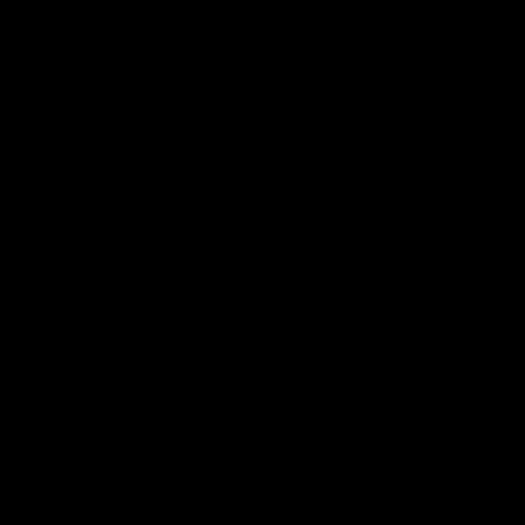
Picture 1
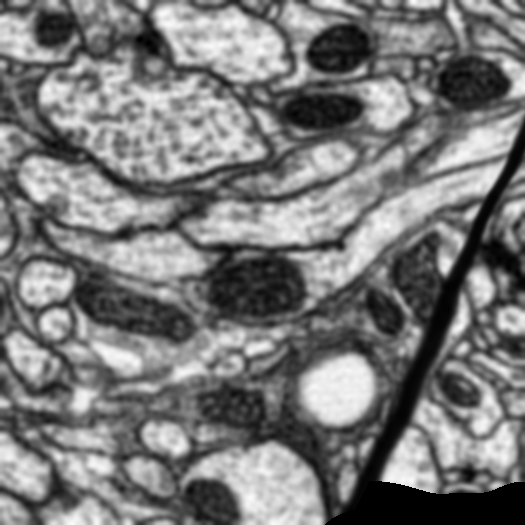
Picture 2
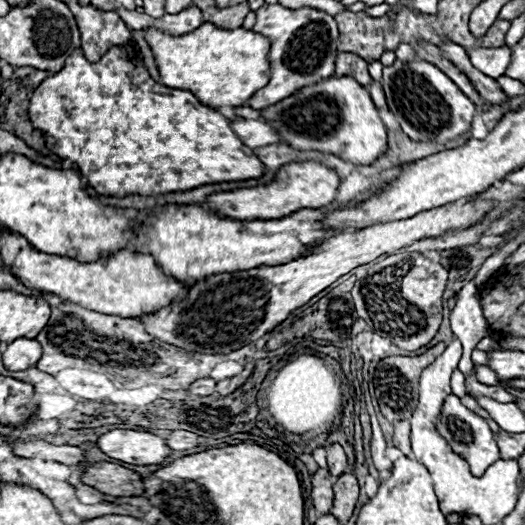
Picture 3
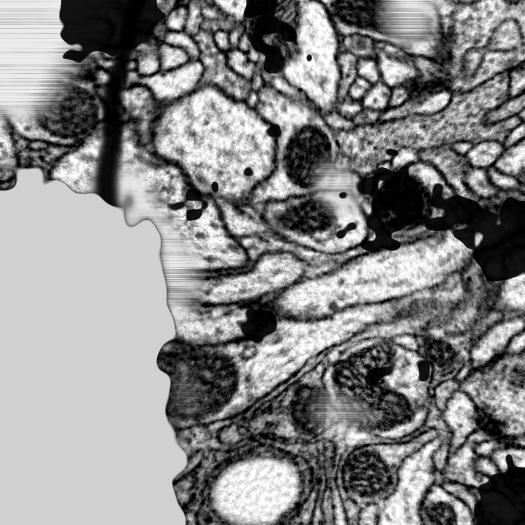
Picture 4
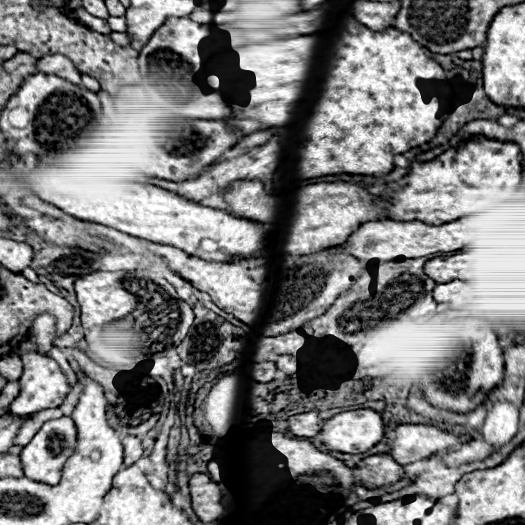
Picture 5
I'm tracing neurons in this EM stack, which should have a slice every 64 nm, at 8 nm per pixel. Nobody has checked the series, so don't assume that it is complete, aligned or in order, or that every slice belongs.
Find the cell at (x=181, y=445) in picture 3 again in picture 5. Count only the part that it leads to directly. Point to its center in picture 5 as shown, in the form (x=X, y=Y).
(x=305, y=424)

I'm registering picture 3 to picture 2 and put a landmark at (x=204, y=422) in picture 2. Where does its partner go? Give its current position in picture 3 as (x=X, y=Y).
(x=173, y=430)

